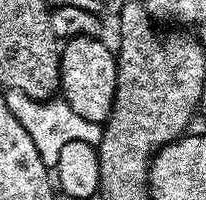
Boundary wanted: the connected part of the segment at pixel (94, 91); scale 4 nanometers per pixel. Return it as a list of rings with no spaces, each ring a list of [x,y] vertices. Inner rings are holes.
[[[79,36],[61,47],[59,91],[75,114],[101,125],[108,119],[116,93],[116,57],[94,36]]]

